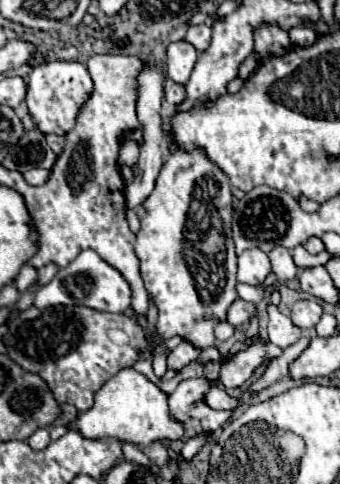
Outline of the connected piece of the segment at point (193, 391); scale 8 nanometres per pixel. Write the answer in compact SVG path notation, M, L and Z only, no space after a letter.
M192 378L192 380L184 380L178 384L176 392L170 394L168 404L170 404L170 414L184 422L188 418L198 418L204 430L216 432L226 420L230 420L230 416L234 414L232 410L212 410L204 396L208 392L208 380L204 378Z

